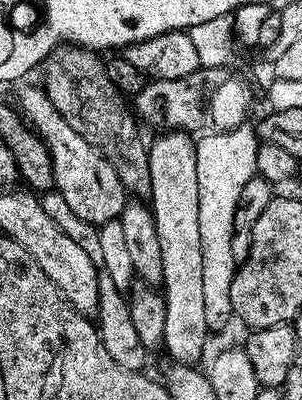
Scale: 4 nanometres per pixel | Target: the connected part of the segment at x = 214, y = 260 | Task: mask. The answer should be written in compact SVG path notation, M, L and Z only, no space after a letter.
M246 123L228 132L200 135L195 146L197 190L201 198L201 275L205 285L205 322L211 334L221 331L233 320L229 290L237 267L233 258L235 211L245 182L257 175L255 167L260 143L256 129Z

